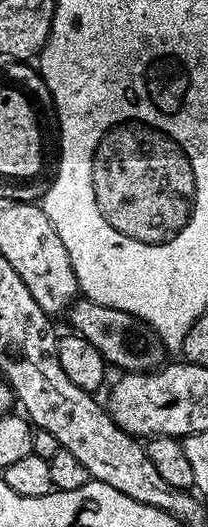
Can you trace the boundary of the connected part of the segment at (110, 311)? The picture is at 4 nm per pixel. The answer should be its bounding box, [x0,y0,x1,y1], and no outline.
[67,298,166,373]

